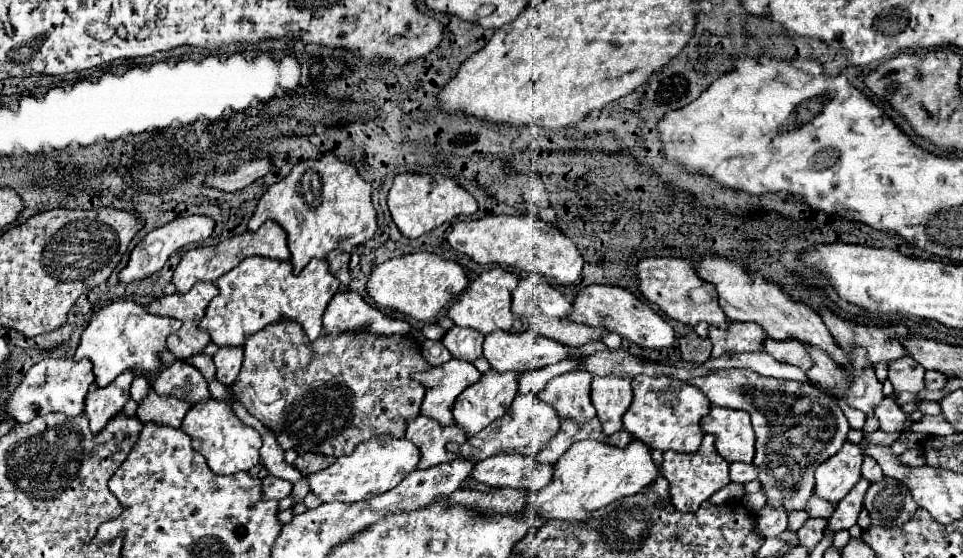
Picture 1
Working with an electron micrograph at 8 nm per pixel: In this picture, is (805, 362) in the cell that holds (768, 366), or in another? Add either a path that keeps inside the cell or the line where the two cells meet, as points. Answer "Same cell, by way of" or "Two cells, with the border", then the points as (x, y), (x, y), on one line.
Two cells, with the border (763, 349), (766, 353), (773, 356), (777, 362), (799, 367), (806, 373)

